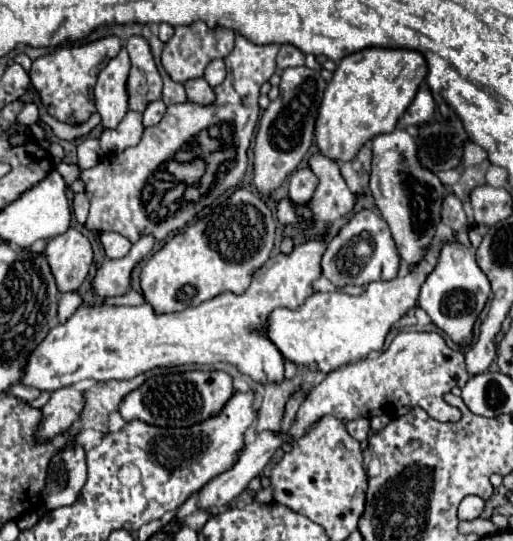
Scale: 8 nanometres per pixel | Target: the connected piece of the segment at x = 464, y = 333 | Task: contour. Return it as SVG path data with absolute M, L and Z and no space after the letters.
M447 242L441 250L439 264L427 276L419 294L419 308L423 308L433 324L441 328L455 344L469 346L473 336L473 326L491 294L491 286L483 270L475 262L475 254L461 242Z

